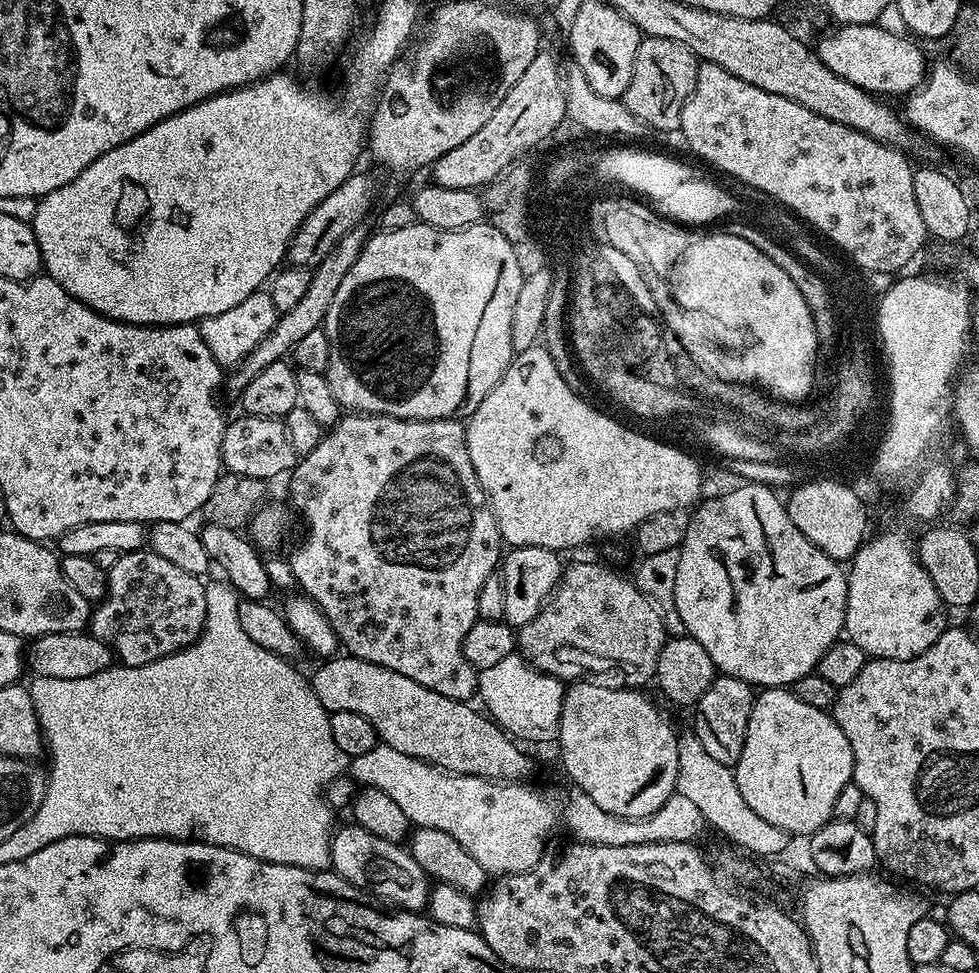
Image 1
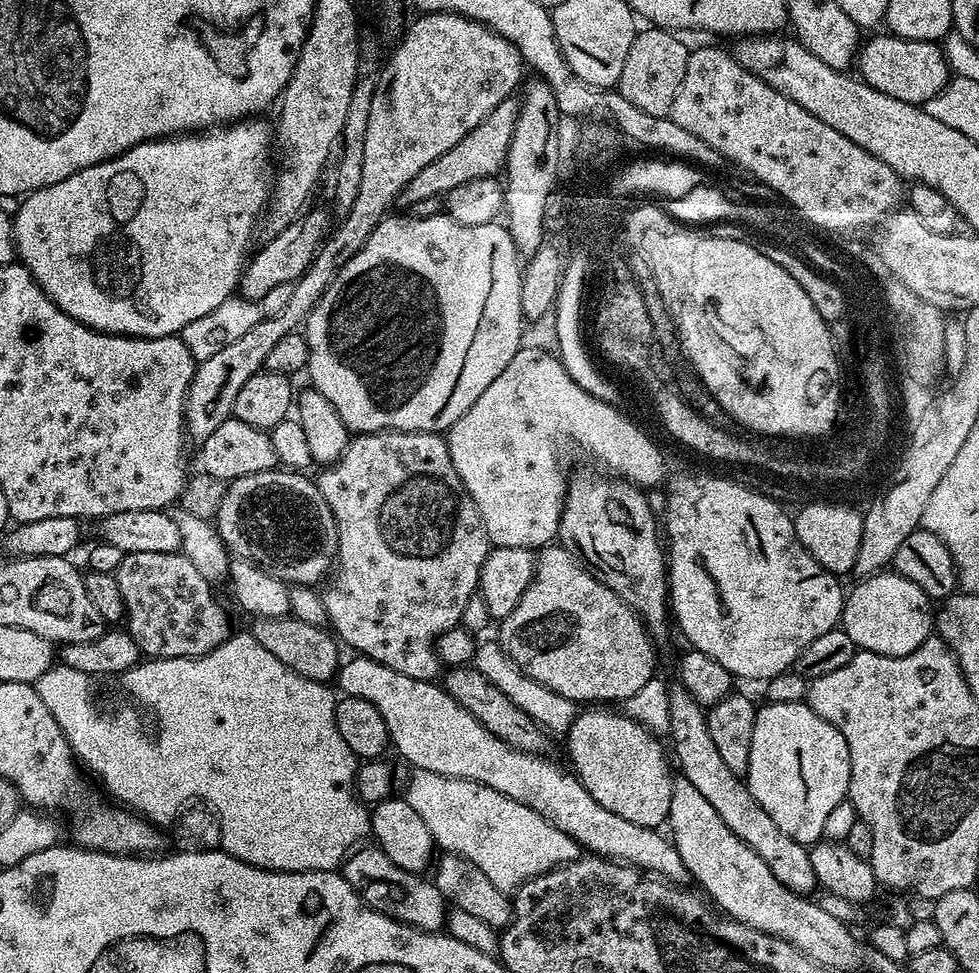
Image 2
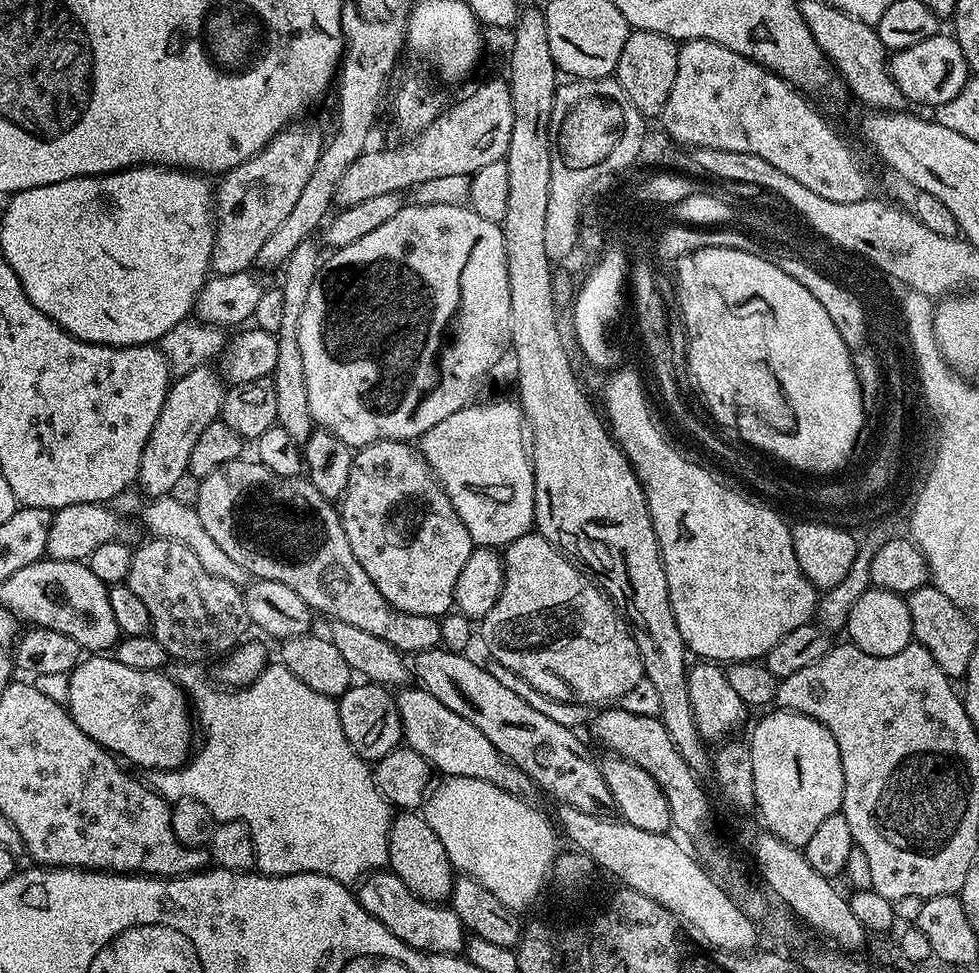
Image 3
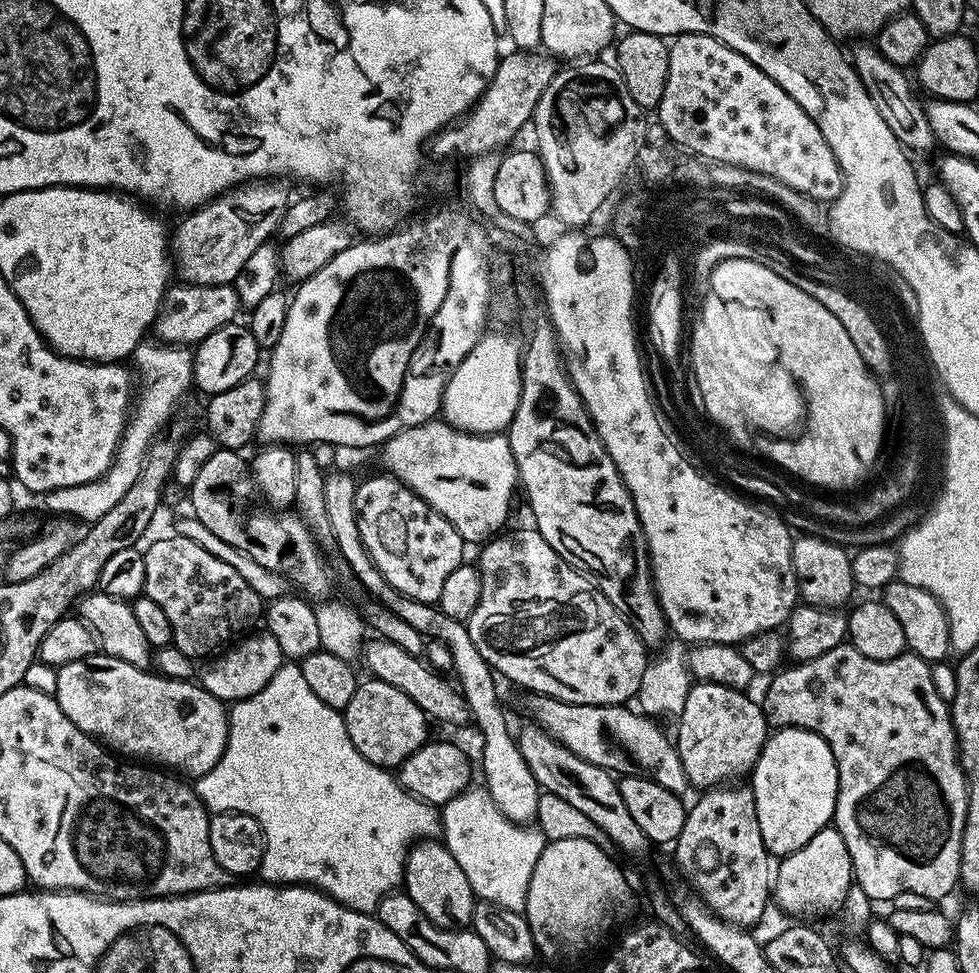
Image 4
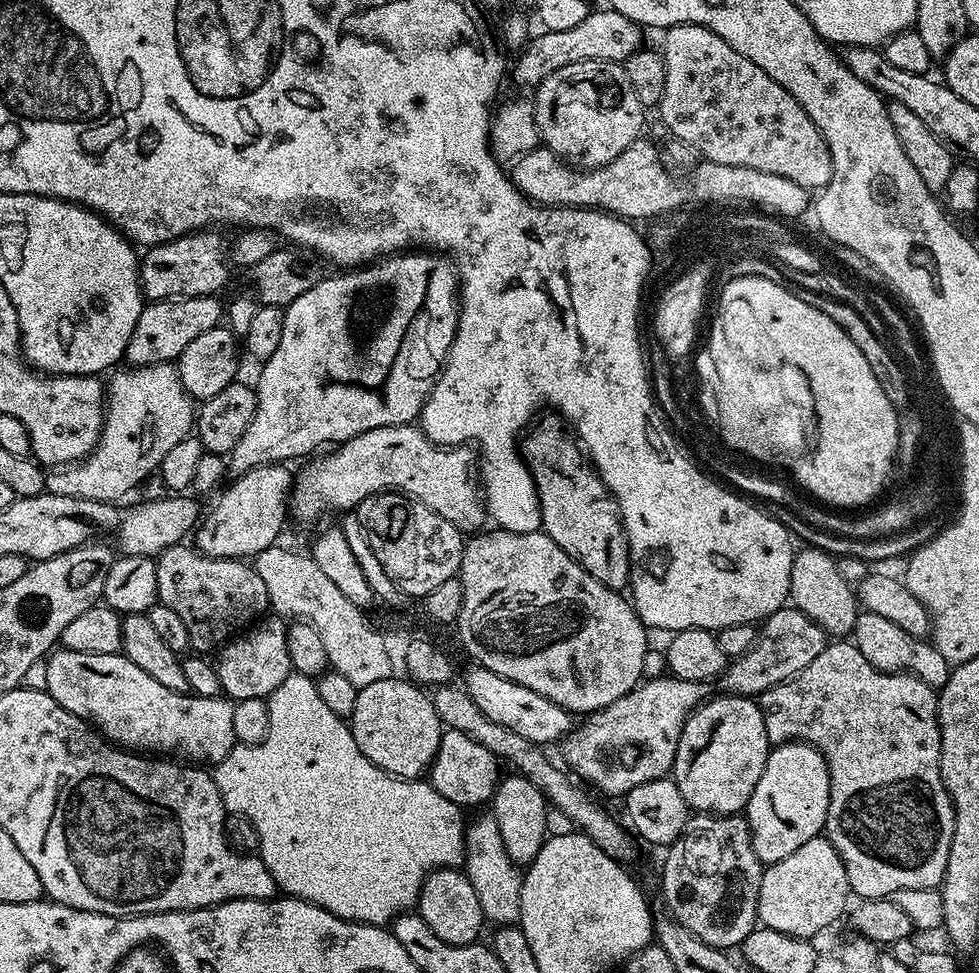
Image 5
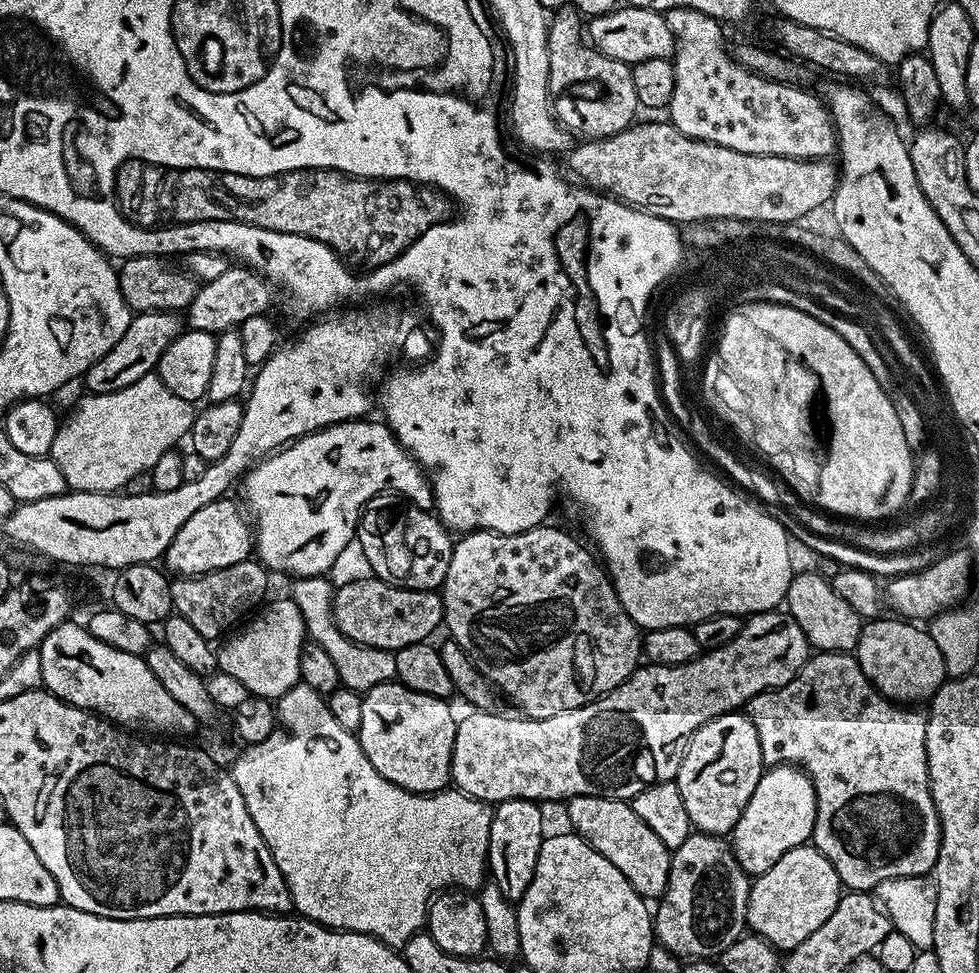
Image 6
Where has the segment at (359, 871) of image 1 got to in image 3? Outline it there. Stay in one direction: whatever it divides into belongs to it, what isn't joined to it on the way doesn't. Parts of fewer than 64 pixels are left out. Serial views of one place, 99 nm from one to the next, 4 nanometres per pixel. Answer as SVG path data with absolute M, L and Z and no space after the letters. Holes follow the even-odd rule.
M377 870L359 885L358 899L360 904L394 938L402 938L411 948L420 952L437 952L443 956L455 956L466 948L466 929L462 918L447 903L432 904L428 900L418 898L402 878L398 878L390 870Z

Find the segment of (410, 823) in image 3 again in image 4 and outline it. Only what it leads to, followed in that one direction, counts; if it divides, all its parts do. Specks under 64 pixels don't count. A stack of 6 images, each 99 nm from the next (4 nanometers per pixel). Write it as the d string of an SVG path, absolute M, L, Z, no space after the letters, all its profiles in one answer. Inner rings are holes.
M417 842L408 851L408 860L404 863L403 891L434 922L434 926L443 928L466 928L471 925L474 906L478 903L470 890L470 882L462 866L458 866L454 854L442 842Z

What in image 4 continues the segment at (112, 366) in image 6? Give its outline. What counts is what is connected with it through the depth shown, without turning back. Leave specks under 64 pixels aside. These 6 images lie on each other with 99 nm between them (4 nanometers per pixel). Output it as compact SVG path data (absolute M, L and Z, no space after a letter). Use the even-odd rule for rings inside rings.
M181 283L179 287L169 287L166 293L167 307L156 318L154 336L163 343L195 346L214 334L214 330L233 323L239 317L236 315L242 312L240 299L233 285L198 286Z

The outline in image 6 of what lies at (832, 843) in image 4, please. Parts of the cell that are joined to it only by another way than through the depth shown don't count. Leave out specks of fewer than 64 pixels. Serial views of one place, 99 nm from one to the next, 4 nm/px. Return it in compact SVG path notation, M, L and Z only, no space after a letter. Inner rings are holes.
M811 843L786 850L766 874L752 880L748 899L748 928L781 953L791 952L798 942L810 938L838 906L842 885L830 858Z

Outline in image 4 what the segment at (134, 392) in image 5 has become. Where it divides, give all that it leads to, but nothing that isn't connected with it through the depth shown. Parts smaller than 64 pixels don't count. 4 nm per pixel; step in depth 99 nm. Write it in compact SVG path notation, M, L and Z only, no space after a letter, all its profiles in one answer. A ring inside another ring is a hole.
M145 338L132 352L131 363L136 363L134 376L138 381L138 391L130 409L128 424L120 439L114 462L110 470L102 478L94 482L86 482L82 486L62 486L62 490L50 490L39 493L38 500L48 512L57 512L60 518L71 518L81 522L91 522L102 518L102 514L110 514L113 506L118 506L122 498L130 491L130 486L142 474L142 462L150 450L150 446L161 435L160 432L172 420L180 399L193 387L192 361L194 352L191 347L178 344L166 344L155 338Z

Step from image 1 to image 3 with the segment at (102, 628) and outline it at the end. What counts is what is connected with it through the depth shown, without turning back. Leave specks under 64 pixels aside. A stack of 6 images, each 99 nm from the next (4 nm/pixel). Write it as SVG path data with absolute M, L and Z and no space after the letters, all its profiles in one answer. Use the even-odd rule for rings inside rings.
M152 538L149 541L149 544L141 543L133 551L126 583L130 590L134 590L134 594L138 594L138 599L150 613L152 623L150 635L158 642L162 642L162 650L166 650L173 661L200 662L196 660L208 660L211 656L220 658L232 652L249 635L247 632L250 632L241 585L226 582L226 578L212 576L210 570L206 570L206 566L198 562L197 556L191 550L186 550L186 546L182 546L182 542L159 538Z

